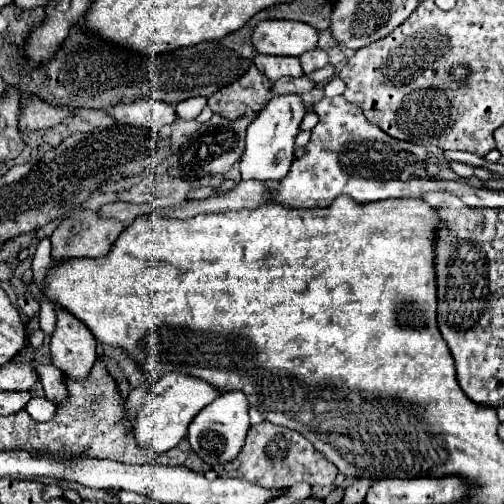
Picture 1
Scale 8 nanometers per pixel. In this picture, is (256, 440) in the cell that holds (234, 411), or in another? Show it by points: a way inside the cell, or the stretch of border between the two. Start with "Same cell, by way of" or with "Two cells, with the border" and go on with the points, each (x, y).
Two cells, with the border (213, 467), (227, 464), (236, 458), (245, 444), (246, 436), (251, 426)

